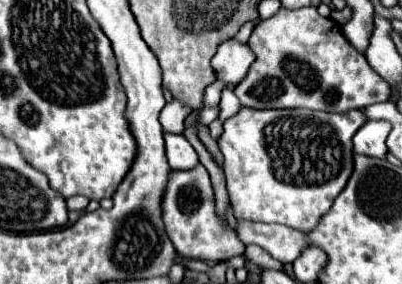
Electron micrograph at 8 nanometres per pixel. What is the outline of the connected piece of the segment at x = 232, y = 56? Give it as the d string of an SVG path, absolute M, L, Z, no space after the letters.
M227 39L219 45L211 65L219 81L239 85L253 63L253 51L249 51L247 43L239 43L237 39Z

